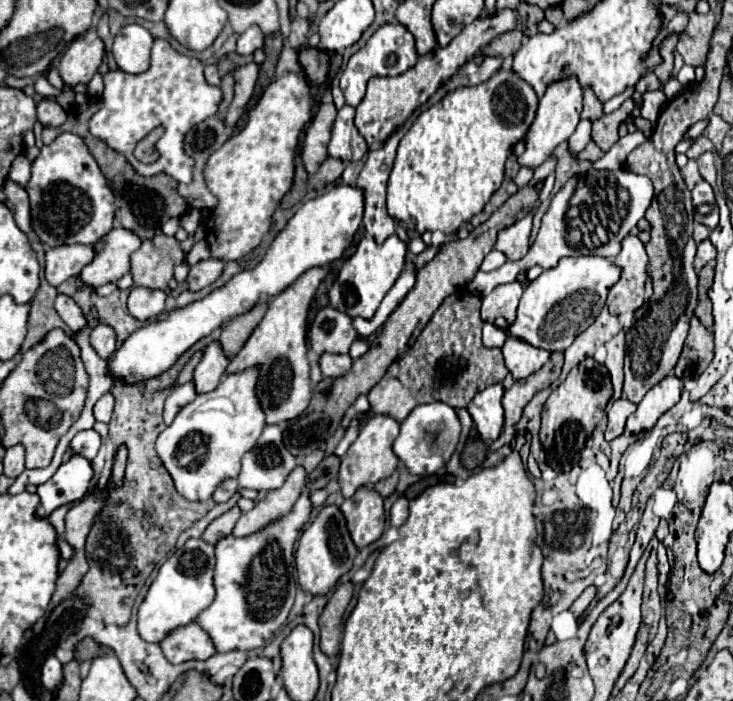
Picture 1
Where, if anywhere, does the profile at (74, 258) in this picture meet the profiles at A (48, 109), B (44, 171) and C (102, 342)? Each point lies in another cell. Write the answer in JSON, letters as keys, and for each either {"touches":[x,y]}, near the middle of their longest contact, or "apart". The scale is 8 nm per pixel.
{"A":"apart","B":{"touches":[71,243]},"C":"apart"}

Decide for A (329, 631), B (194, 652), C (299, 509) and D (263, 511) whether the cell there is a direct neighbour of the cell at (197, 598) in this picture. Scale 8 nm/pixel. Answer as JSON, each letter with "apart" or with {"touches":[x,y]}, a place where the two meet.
{"A":"apart","B":{"touches":[175,628]},"C":{"touches":[213,585]},"D":"apart"}

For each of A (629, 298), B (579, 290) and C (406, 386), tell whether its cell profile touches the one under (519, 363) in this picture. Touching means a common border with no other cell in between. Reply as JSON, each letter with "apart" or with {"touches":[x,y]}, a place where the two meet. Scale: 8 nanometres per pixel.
{"A":"apart","B":{"touches":[527,341]},"C":{"touches":[504,361]}}

